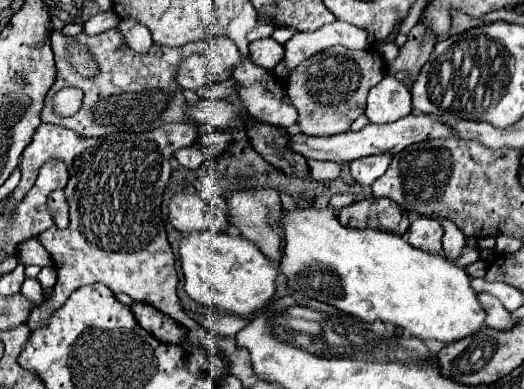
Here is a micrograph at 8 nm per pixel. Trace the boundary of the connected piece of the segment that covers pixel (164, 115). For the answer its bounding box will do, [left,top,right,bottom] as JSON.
[41,29,243,137]

